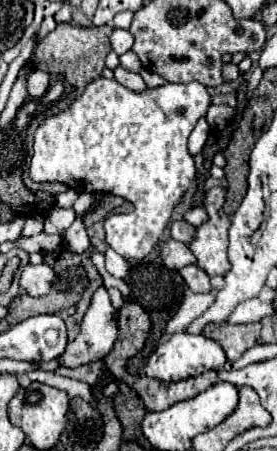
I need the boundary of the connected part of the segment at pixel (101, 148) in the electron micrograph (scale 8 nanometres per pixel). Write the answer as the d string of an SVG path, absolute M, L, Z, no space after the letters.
M103 76L91 80L85 88L85 92L73 100L65 110L61 110L59 114L51 114L47 116L35 130L35 136L33 136L33 158L31 158L31 166L29 166L29 178L33 182L63 182L67 188L71 190L77 190L77 192L111 192L115 196L121 196L129 202L133 202L135 210L131 214L123 215L108 215L104 219L105 240L107 244L117 252L121 254L123 258L133 258L133 260L141 260L145 258L153 248L155 244L159 242L161 234L163 234L163 228L167 226L171 214L173 214L173 208L179 204L181 196L185 194L185 190L191 186L191 182L195 180L195 164L193 164L193 156L189 154L187 150L187 138L195 126L195 122L205 116L207 108L211 104L211 98L207 94L207 88L199 82L189 82L189 84L163 84L163 86L157 86L157 88L145 88L143 92L133 92L133 90L127 90L125 86L121 86L117 80L107 80Z

